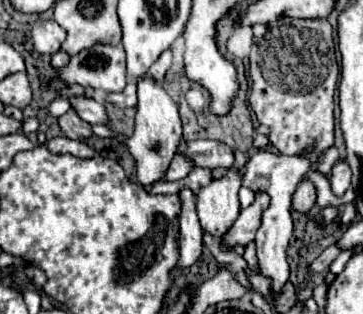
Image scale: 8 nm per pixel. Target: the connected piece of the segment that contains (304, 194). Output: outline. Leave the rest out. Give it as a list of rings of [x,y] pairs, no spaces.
[[[301,179],[295,193],[293,193],[293,209],[307,213],[315,205],[315,197],[317,197],[317,191],[315,191],[313,181]]]

